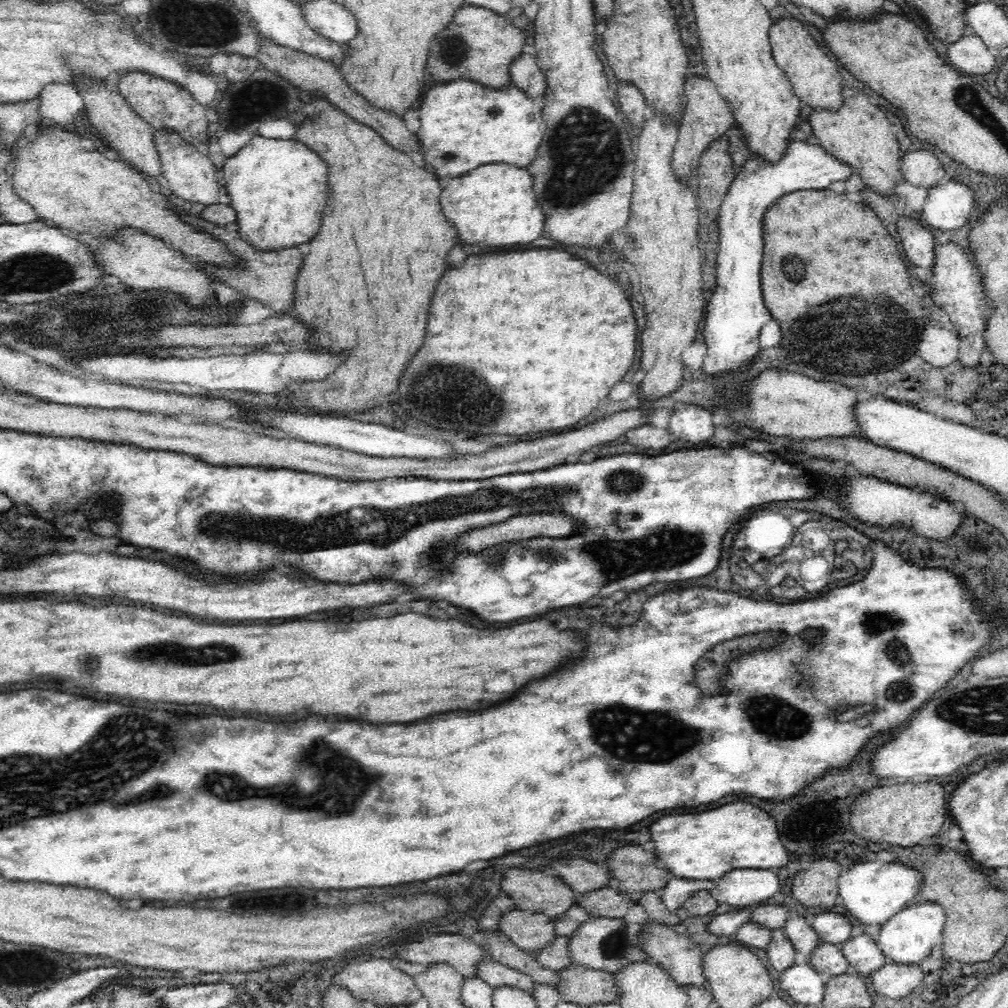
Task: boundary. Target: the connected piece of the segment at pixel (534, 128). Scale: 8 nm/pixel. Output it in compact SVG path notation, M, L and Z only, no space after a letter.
M453 80L450 84L440 84L436 88L431 88L427 93L423 95L421 100L421 107L419 108L419 120L421 122L421 127L419 128L418 133L416 134L416 139L418 141L419 151L422 152L422 156L426 161L426 164L429 164L434 168L436 176L440 178L453 178L457 179L461 176L466 176L470 171L480 168L484 165L491 164L506 164L512 167L518 167L520 169L525 169L536 156L539 144L542 142L543 132L546 129L546 125L542 116L543 103L540 101L534 101L522 91L519 91L515 86L508 87L505 91L495 91L489 88L486 88L480 83L475 83L470 80Z

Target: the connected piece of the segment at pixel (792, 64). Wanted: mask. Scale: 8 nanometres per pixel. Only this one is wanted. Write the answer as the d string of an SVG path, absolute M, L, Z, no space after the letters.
M779 19L770 32L775 62L786 79L792 83L795 96L815 109L838 112L844 104L844 78L838 72L838 64L828 58L828 54L818 46L818 42L814 42L814 38L802 28L799 20Z

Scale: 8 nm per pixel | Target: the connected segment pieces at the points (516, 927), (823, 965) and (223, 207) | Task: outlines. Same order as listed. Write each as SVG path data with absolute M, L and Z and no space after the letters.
M518 909L508 912L500 931L520 950L541 955L558 938L556 922L544 914L533 914Z
M842 942L824 943L812 956L812 966L827 979L854 973L854 966L847 961L842 951Z
M256 134L224 161L220 175L232 202L205 206L200 214L204 220L224 227L237 221L241 237L266 251L307 243L318 232L326 206L328 166L303 142L272 140Z

